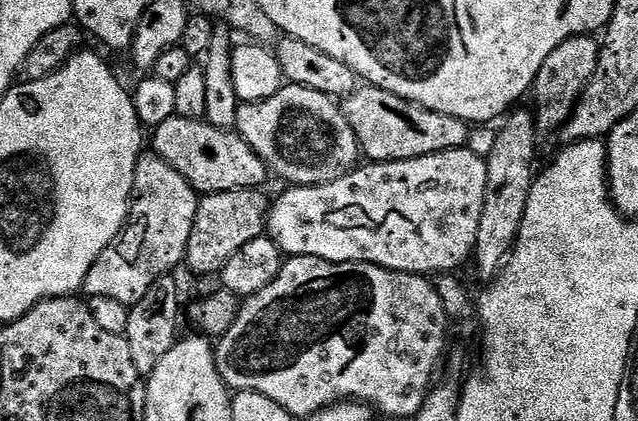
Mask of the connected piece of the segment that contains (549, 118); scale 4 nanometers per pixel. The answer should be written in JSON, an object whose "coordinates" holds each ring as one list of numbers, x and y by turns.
{"coordinates":[[596,35,572,36,563,42,563,46,555,46,547,57,547,62,539,66,539,74,533,79,531,111,533,121,537,123,538,133,556,133,565,127,565,123,571,118,575,106,581,100,583,90,591,82,591,78,597,69,597,63,601,57,602,45]]}

